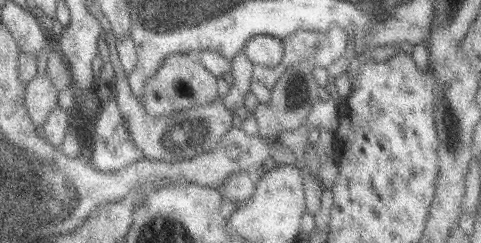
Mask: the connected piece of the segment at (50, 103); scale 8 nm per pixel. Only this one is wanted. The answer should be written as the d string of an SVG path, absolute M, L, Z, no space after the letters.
M36 72L33 80L25 86L24 106L34 127L41 125L48 113L56 106L55 88L51 86L46 72L43 74Z

